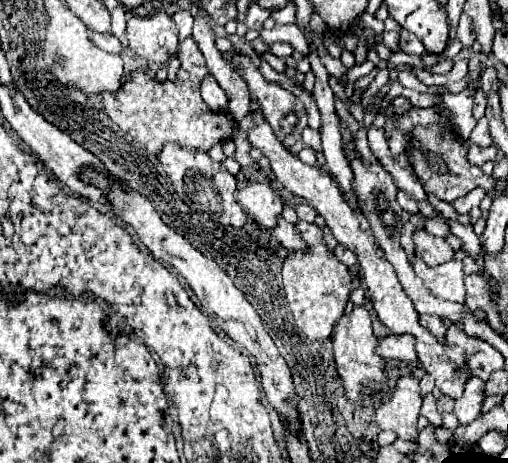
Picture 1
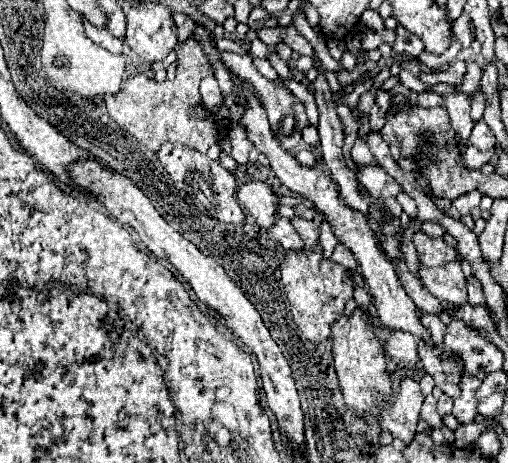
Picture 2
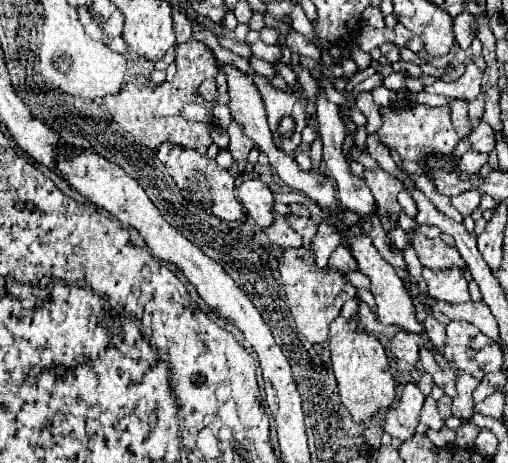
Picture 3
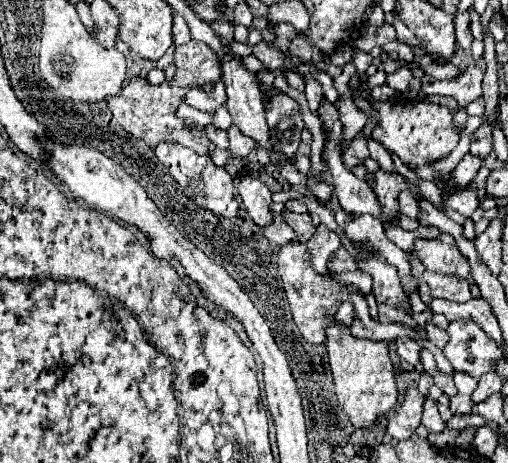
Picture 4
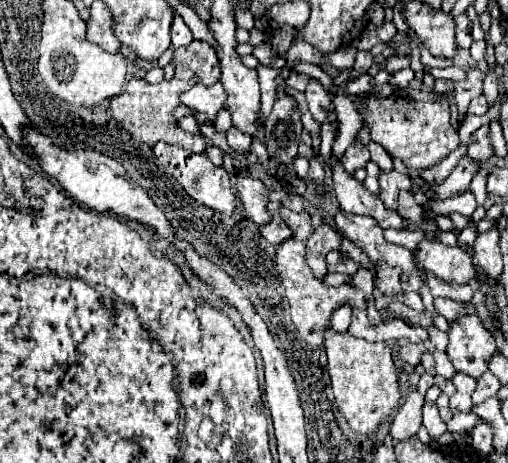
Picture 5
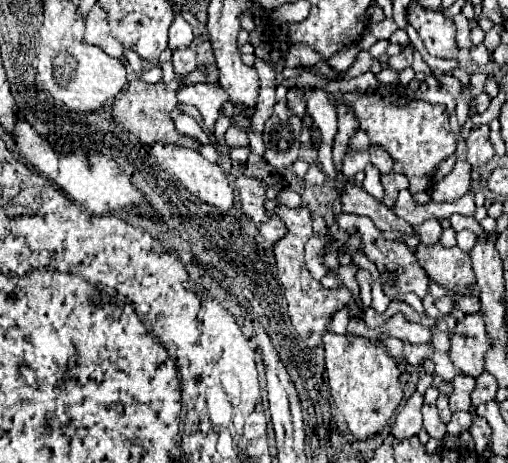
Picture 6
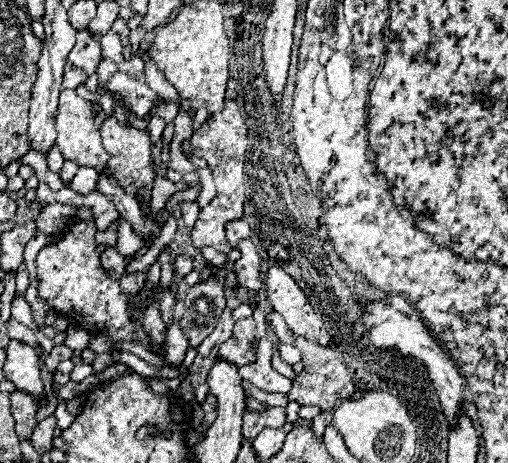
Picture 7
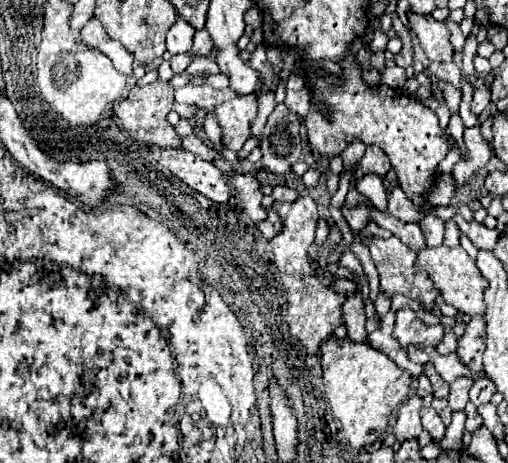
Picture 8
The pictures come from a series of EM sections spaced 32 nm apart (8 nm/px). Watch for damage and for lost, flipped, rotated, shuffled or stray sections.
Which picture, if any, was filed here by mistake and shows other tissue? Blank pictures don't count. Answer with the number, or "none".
none

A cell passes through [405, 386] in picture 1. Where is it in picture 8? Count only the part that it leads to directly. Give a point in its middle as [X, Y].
[408, 427]

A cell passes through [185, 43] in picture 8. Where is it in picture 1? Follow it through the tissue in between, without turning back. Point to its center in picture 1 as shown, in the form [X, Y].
[185, 21]

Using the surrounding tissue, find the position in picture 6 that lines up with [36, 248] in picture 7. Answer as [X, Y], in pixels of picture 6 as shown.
[458, 152]

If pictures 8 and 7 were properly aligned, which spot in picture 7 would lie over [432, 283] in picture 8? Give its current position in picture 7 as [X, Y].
[104, 131]

